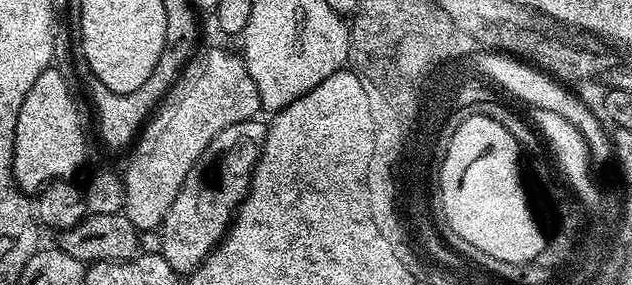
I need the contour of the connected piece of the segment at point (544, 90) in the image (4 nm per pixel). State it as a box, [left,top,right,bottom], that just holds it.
[477,53,613,164]

